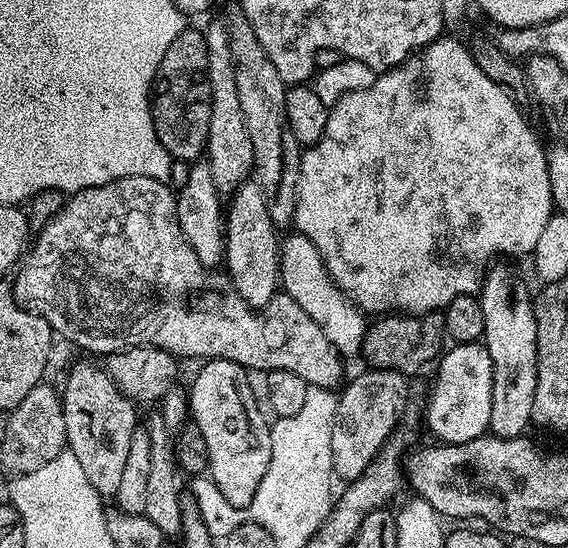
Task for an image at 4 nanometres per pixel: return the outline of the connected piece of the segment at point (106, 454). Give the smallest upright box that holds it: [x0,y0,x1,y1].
[62,363,138,497]

